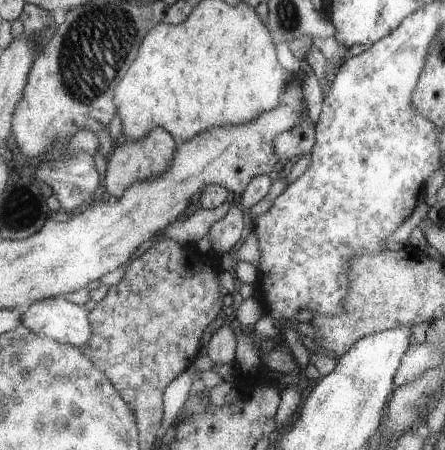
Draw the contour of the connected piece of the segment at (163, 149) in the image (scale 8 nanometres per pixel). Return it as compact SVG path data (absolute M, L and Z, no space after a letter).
M155 128L140 141L126 140L121 146L113 147L106 160L105 195L118 199L134 182L147 181L164 173L175 154L175 140L163 128Z

